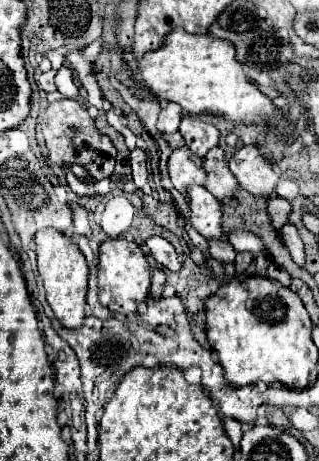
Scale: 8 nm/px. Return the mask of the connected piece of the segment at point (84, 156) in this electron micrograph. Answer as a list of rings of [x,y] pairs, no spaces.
[[[61,99],[53,105],[47,107],[45,111],[45,123],[41,127],[47,151],[49,151],[49,161],[51,163],[69,163],[69,165],[83,165],[89,169],[89,173],[95,179],[105,179],[113,173],[115,165],[115,147],[111,139],[95,127],[95,119],[87,113],[87,109],[75,101],[75,99]]]

